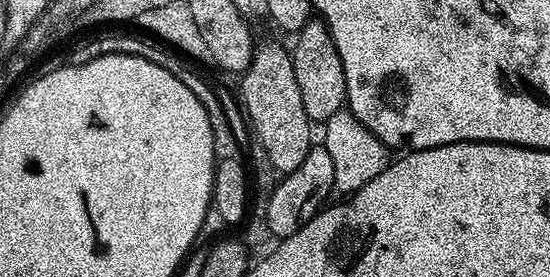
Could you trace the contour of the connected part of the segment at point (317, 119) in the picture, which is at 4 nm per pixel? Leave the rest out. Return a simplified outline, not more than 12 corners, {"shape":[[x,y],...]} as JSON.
{"shape":[[323,20],[295,31],[308,121],[345,109],[346,72]]}

